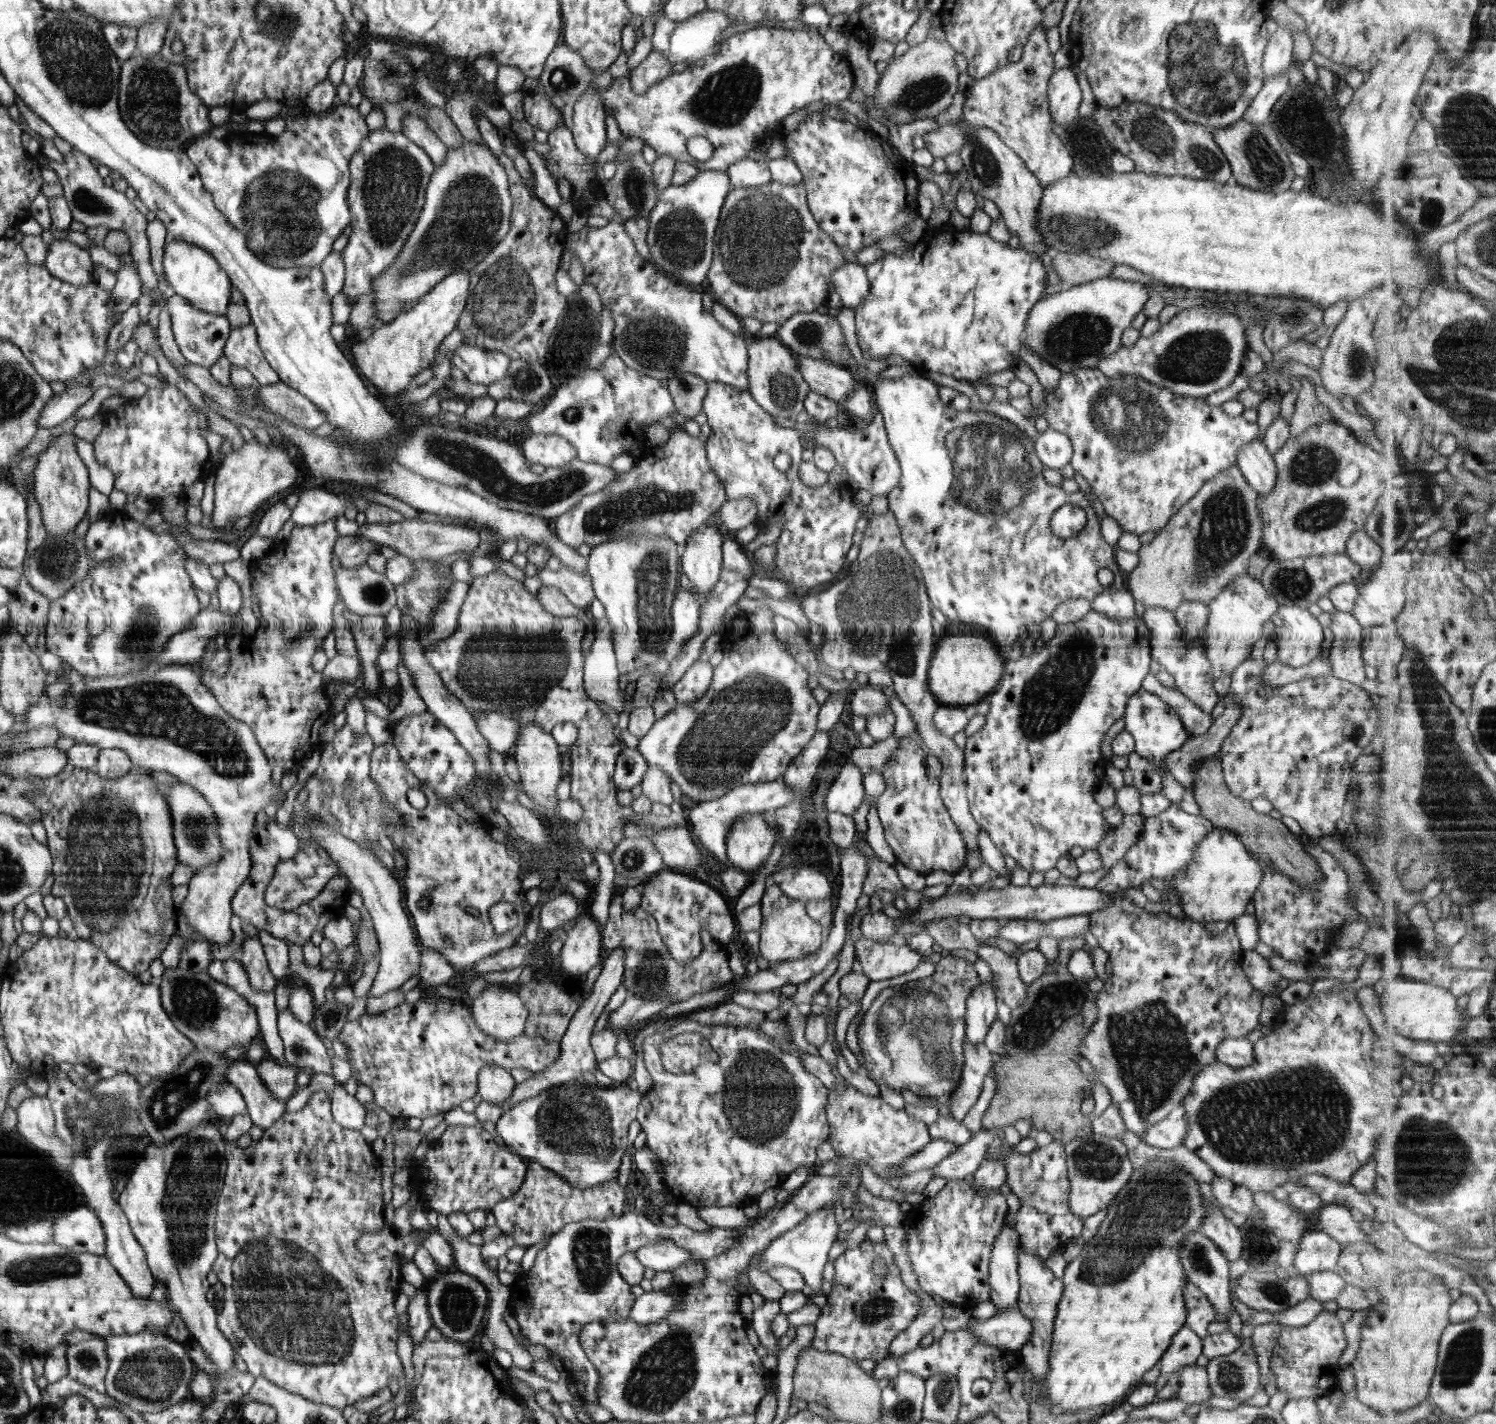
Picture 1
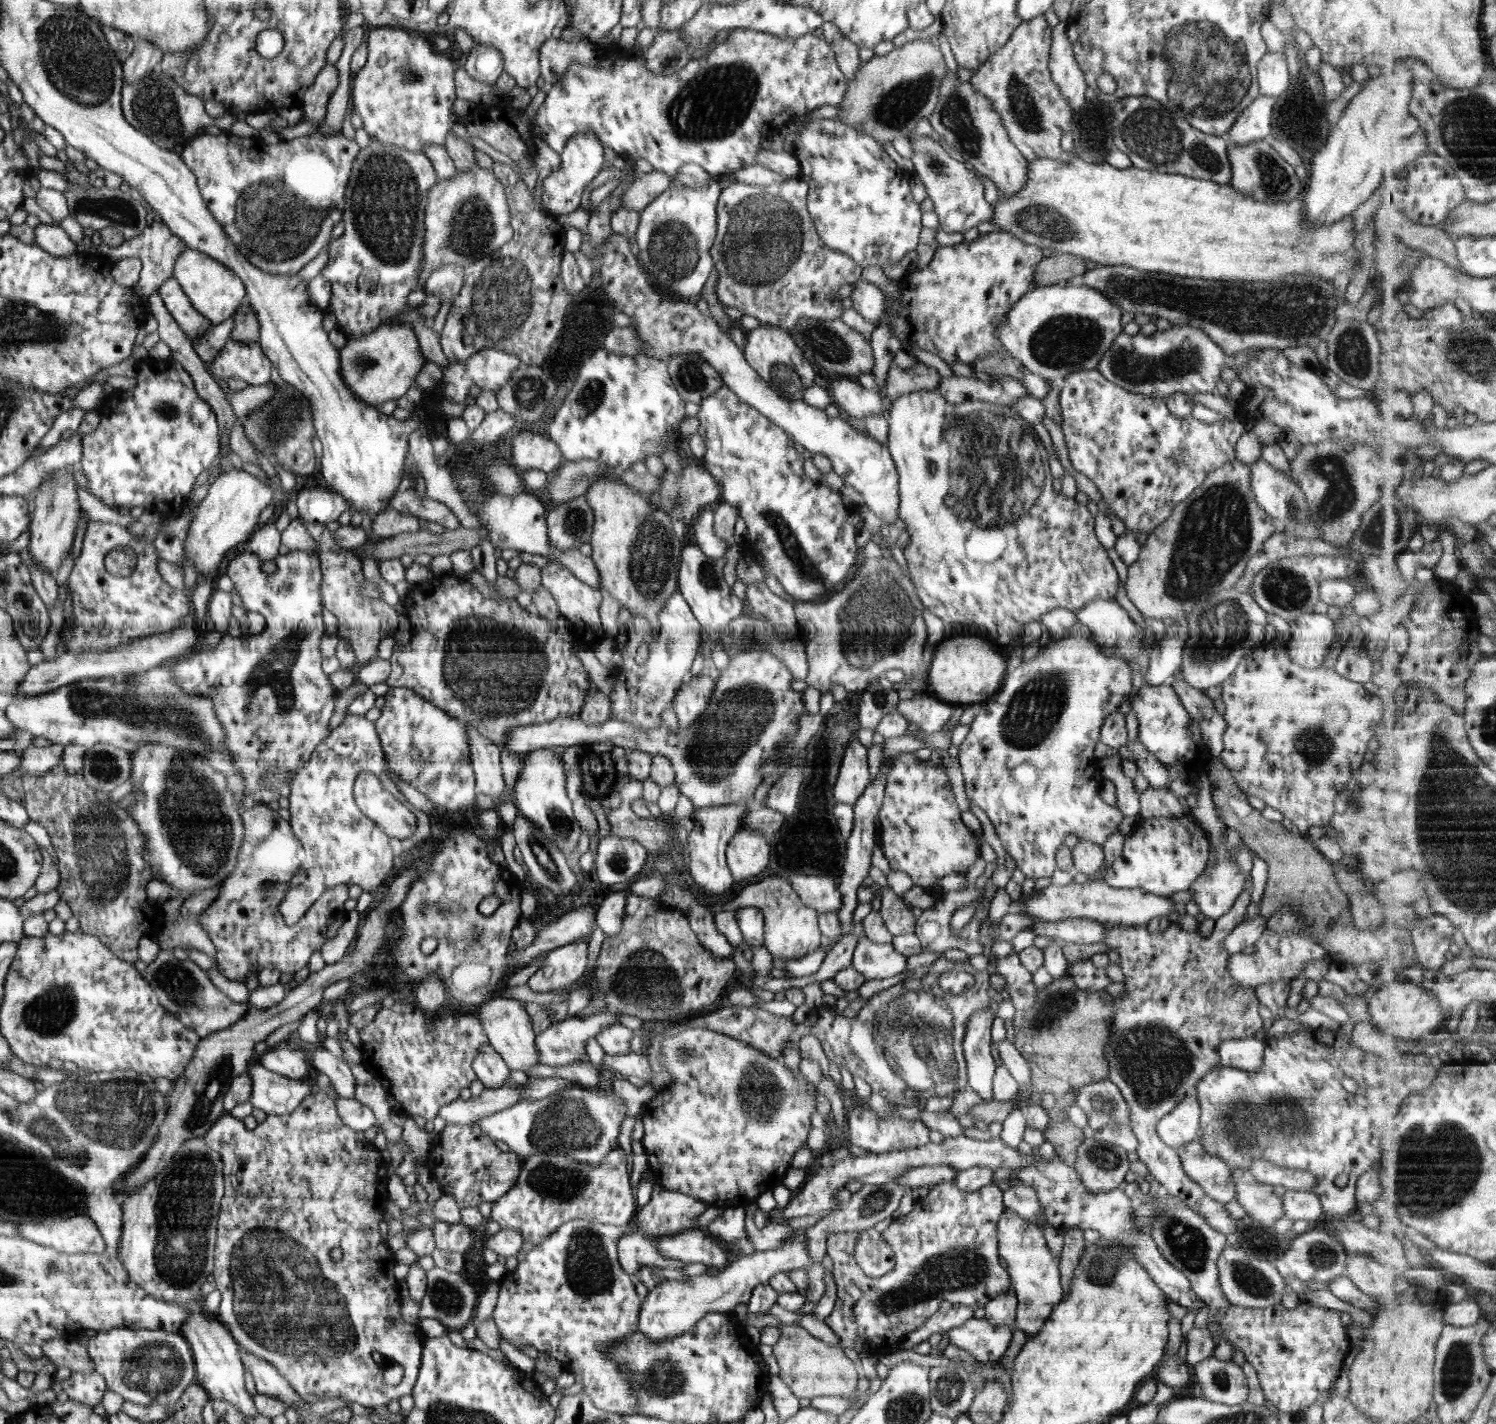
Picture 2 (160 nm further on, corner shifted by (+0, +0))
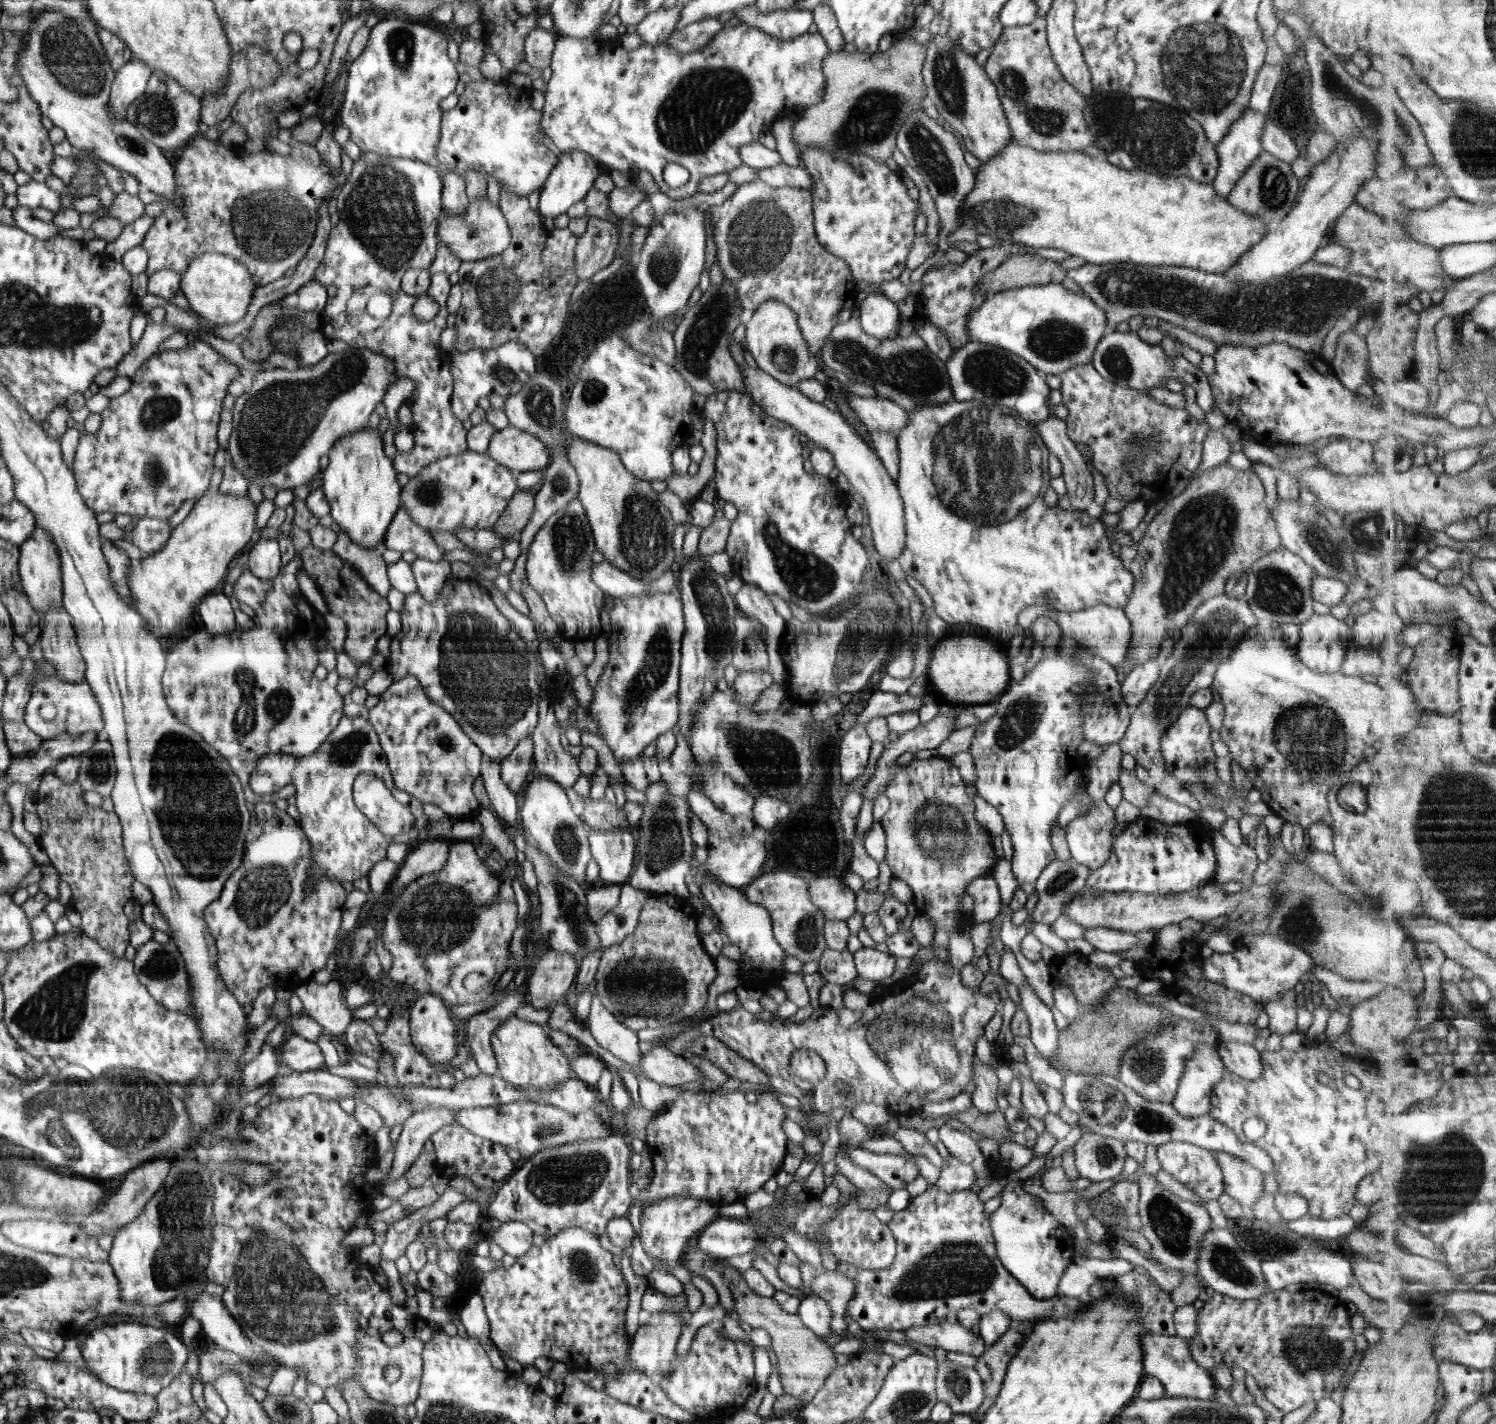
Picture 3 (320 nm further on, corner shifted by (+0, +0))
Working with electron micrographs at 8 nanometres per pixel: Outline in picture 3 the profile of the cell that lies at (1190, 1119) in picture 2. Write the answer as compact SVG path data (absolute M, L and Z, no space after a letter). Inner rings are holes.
M1198 1044L1196 1050L1185 1060L1185 1067L1181 1074L1178 1088L1171 1102L1174 1108L1185 1117L1197 1117L1205 1115L1211 1109L1211 1092L1214 1085L1222 1080L1226 1071L1225 1064L1218 1054L1218 1044L1208 1046L1208 1044Z

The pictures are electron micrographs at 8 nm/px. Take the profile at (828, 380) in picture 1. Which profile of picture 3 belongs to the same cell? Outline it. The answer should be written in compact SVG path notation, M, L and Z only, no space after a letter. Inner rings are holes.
M845 393L850 409L868 431L886 431L898 435L908 425L908 412L889 398L862 397Z

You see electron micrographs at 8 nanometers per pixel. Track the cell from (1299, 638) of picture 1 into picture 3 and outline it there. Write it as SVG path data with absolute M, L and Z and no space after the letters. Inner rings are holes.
M1314 612L1306 622L1300 624L1300 640L1295 650L1300 660L1312 670L1322 673L1340 671L1352 636L1353 632L1345 621L1331 614L1320 615Z

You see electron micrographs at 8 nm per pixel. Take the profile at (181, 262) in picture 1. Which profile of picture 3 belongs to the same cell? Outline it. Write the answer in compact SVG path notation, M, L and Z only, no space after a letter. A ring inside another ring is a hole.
M218 253L197 255L180 276L182 294L190 304L190 311L214 322L216 326L232 326L245 319L250 304L253 303L254 292L260 287L253 280L246 265L233 257Z

